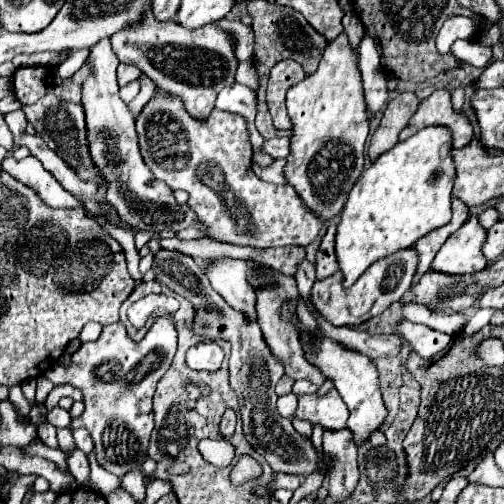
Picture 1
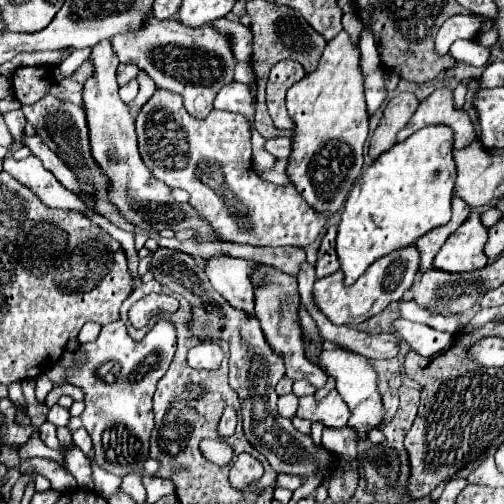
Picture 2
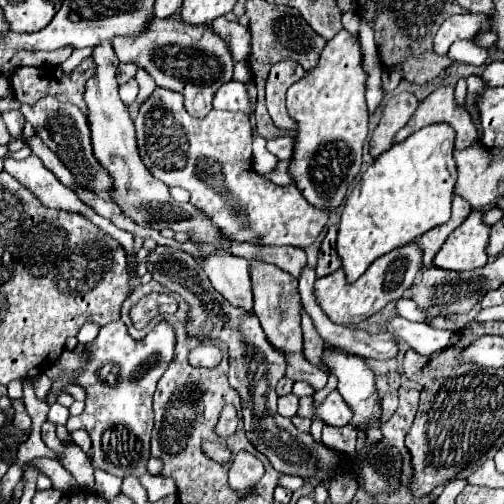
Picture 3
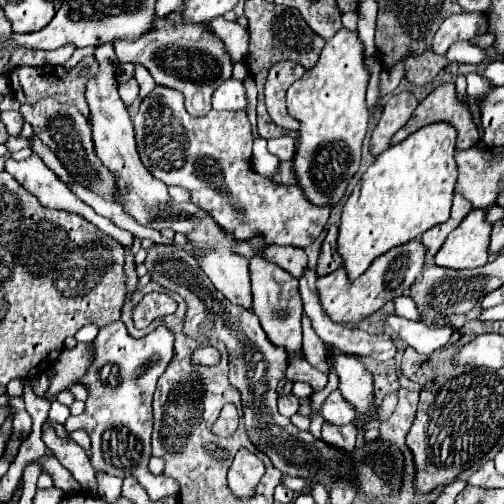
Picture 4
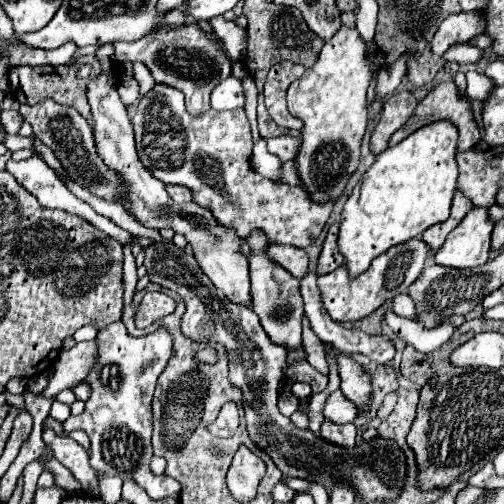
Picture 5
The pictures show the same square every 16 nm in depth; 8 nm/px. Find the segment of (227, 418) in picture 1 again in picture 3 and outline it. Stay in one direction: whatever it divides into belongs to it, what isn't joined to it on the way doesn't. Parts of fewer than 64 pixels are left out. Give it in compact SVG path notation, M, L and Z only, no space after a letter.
M226 404L216 426L214 426L214 432L218 436L230 436L230 434L236 432L236 426L238 426L238 412L232 404Z

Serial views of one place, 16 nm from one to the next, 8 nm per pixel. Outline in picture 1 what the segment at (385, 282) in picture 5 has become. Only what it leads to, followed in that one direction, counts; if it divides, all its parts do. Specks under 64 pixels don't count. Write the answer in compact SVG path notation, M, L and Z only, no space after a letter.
M404 248L400 252L394 252L392 256L380 258L376 264L372 264L352 288L342 288L342 276L340 272L332 274L330 278L318 280L312 288L312 302L316 310L334 326L358 326L366 322L372 316L378 316L384 312L392 302L398 302L404 292L412 286L412 280L416 276L416 248Z

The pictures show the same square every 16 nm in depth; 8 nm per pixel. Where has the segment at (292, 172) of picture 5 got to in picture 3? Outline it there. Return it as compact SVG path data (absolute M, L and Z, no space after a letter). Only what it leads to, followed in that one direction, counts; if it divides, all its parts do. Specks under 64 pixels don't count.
M278 162L278 166L276 166L276 170L270 174L270 176L266 176L268 180L272 180L272 182L276 182L276 184L294 184L294 178L292 178L292 174L290 174L290 162Z

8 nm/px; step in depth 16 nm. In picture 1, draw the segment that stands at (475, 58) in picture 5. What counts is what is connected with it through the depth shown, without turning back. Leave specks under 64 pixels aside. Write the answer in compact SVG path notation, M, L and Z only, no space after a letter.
M457 40L451 47L452 54L460 61L477 68L488 65L492 57L492 48L469 40Z

